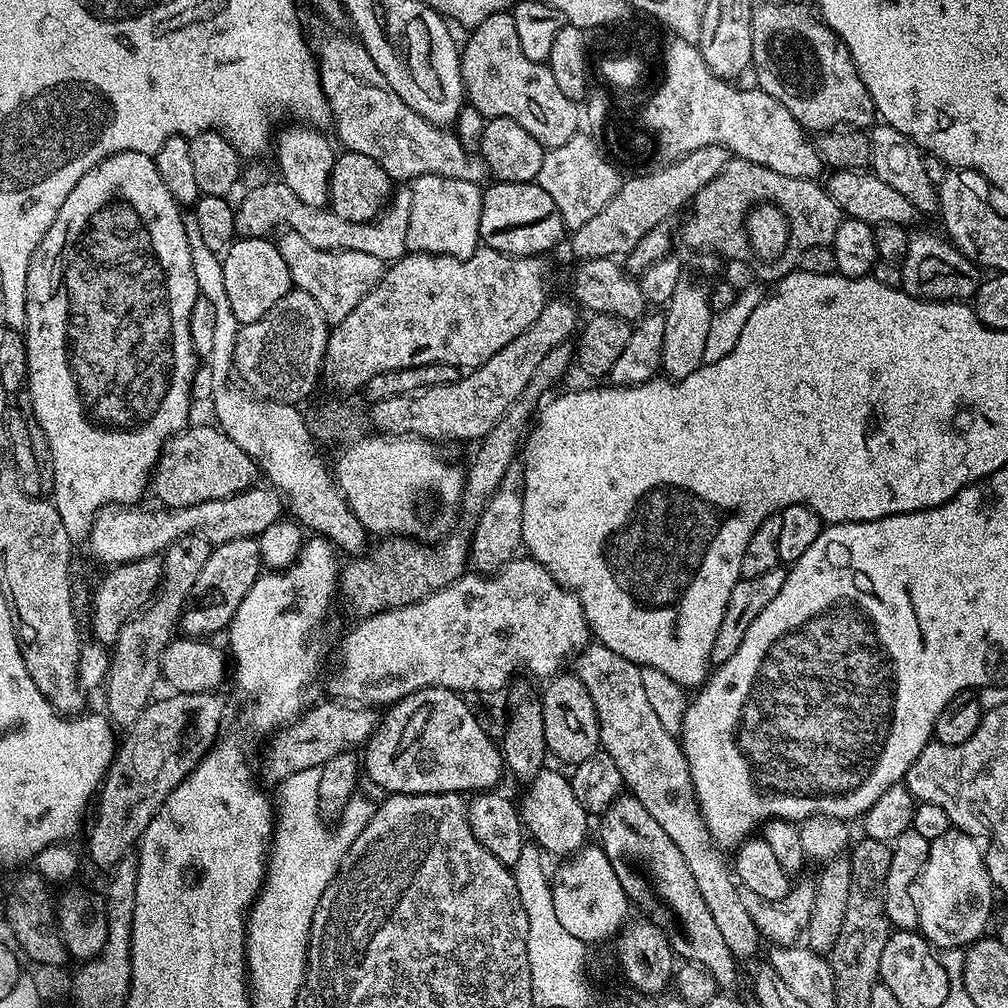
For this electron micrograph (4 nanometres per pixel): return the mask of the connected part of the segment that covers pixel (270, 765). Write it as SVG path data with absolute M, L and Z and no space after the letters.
M338 700L324 702L312 710L307 709L297 720L277 729L271 735L266 750L265 778L279 784L286 777L301 770L320 768L330 758L366 744L374 733L378 716L368 706L347 704Z

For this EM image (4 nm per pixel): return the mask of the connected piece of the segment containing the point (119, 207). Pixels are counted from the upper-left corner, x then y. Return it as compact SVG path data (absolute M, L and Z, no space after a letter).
M115 152L115 153L114 153L114 155L112 155L112 156L111 156L111 157L110 157L110 158L106 158L106 159L105 159L105 160L103 160L103 161L102 161L102 162L98 162L98 166L94 166L94 167L93 167L93 168L92 168L92 169L91 169L91 170L89 170L89 172L87 172L87 173L86 173L86 174L82 174L82 178L78 178L78 186L74 186L74 190L70 190L70 194L66 194L66 202L62 202L62 206L61 206L61 207L60 207L60 209L59 209L59 210L58 210L58 214L57 214L57 215L56 215L56 217L55 217L55 218L54 218L54 222L53 222L53 223L52 223L52 225L51 225L51 226L50 226L50 230L46 230L46 234L45 234L45 235L44 235L44 237L43 237L43 238L42 238L42 242L38 242L38 250L34 250L34 254L33 254L33 255L32 255L32 261L31 261L31 262L30 262L30 274L26 274L26 322L25 322L25 323L24 323L24 328L25 328L25 329L26 329L26 343L27 343L27 345L28 345L28 382L27 382L27 385L26 385L26 396L29 396L29 398L30 398L30 399L32 399L32 412L33 412L33 413L32 413L32 412L31 412L31 415L32 415L32 416L33 416L33 417L34 417L34 424L35 424L35 427L36 427L36 428L37 428L37 429L38 429L38 432L39 432L39 428L38 428L38 427L40 427L40 432L41 432L41 434L42 434L42 435L44 435L44 440L45 440L45 442L46 442L46 443L48 443L48 452L49 452L49 454L50 454L50 455L52 455L52 488L53 488L53 492L52 492L52 493L50 493L50 496L51 496L51 499L52 499L52 500L53 500L53 501L54 501L54 503L55 503L55 505L56 505L56 509L57 509L57 510L58 510L58 514L59 514L59 516L60 516L60 517L62 517L62 526L66 526L66 534L70 534L70 538L71 538L71 539L72 539L72 541L73 541L73 542L80 542L80 541L83 541L83 540L84 540L84 539L85 539L85 537L87 537L87 535L88 535L88 532L89 532L89 531L90 531L90 529L92 529L92 523L93 523L93 522L95 522L95 521L96 521L96 515L97 515L97 514L98 514L98 513L99 513L99 512L100 512L100 511L102 511L102 510L103 510L103 509L104 509L104 508L107 508L107 507L109 507L109 506L132 506L132 505L135 505L135 504L136 504L136 503L137 503L137 502L140 502L140 501L143 501L143 500L140 500L140 499L142 499L142 498L143 498L143 496L144 496L144 492L145 492L145 496L146 496L146 493L147 493L147 492L148 492L148 491L149 491L149 488L150 488L150 481L151 481L151 478L152 478L152 474L153 474L153 471L154 471L154 469L155 469L155 466L156 466L156 463L157 463L157 462L158 462L158 461L159 461L159 460L160 460L160 457L161 457L161 455L162 455L162 453L163 453L163 450L164 450L164 445L165 445L165 444L167 444L167 443L168 443L168 441L169 441L169 440L171 440L171 439L172 439L172 437L173 437L173 436L175 436L175 435L176 435L176 433L177 433L177 432L182 432L182 431L184 431L184 429L185 429L185 428L187 428L187 427L189 427L189 424L190 424L190 420L188 420L188 411L190 411L190 410L191 410L191 408L192 408L192 375L194 375L194 374L195 374L195 372L196 372L196 363L198 363L198 357L197 357L197 354L196 354L196 351L195 351L195 350L194 350L194 346L193 346L193 345L192 345L192 339L191 339L191 338L190 338L190 314L191 314L191 313L192 313L192 307L193 307L193 306L194 306L194 302L195 302L195 301L196 301L196 297L197 297L197 296L199 296L199 295L200 295L200 289L199 289L199 288L198 288L198 286L197 286L197 285L196 285L196 282L195 282L195 276L194 276L194 268L193 268L193 266L192 266L192 265L191 265L191 254L190 254L190 246L189 246L189 245L188 245L188 244L187 244L187 238L186 238L186 232L185 232L185 230L184 230L184 217L183 217L183 215L182 215L182 208L181 208L181 205L179 205L179 204L177 204L177 203L176 203L176 199L175 199L175 198L174 198L174 197L173 197L173 196L172 196L172 195L171 195L171 194L170 194L170 190L166 190L166 186L165 186L165 185L164 185L164 184L163 184L163 182L162 182L162 178L158 178L158 170L157 170L157 169L156 169L156 161L155 161L155 159L153 159L153 157L152 157L152 156L151 156L151 155L149 155L149 153L146 153L146 152Z

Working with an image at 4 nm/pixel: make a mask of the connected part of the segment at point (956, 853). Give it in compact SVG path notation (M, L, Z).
M959 830L942 834L942 838L929 843L926 862L912 884L918 931L937 949L963 949L985 935L984 927L992 916L994 885L984 865L985 849L980 844L977 837Z

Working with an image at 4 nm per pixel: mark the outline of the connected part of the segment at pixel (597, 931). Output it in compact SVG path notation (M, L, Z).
M585 846L561 864L564 865L554 872L552 884L554 914L558 914L558 922L588 946L599 940L611 941L629 919L630 901L622 890L622 882L618 882L618 874L614 874L614 866L610 866L610 858L606 858L599 846Z

